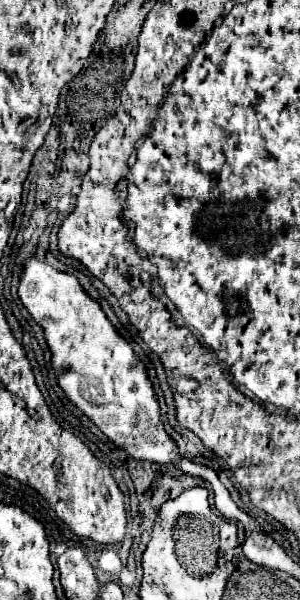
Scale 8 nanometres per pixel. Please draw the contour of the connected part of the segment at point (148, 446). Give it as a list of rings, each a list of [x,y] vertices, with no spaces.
[[[28,260],[18,286],[18,296],[32,314],[32,318],[44,328],[52,364],[62,374],[58,382],[68,398],[122,450],[136,460],[174,464],[186,474],[194,474],[210,482],[214,490],[214,502],[224,518],[236,518],[242,524],[254,524],[254,518],[244,514],[230,498],[228,490],[218,482],[218,474],[212,468],[198,466],[180,456],[176,442],[166,434],[160,420],[160,404],[148,378],[146,366],[136,358],[132,346],[110,324],[100,304],[92,300],[76,276],[60,272],[46,262]]]

